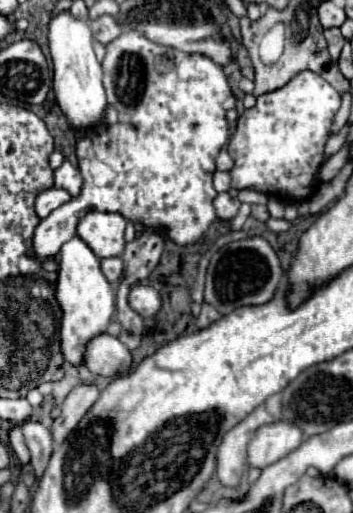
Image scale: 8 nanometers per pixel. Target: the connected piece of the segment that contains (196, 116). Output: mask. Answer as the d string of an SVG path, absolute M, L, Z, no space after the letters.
M124 31L118 39L114 39L112 43L106 45L106 57L102 61L102 69L104 69L104 87L106 87L106 95L108 95L108 109L106 109L106 123L102 129L92 131L86 137L78 137L76 143L76 155L78 155L78 169L84 177L84 185L82 185L82 193L78 197L74 197L70 203L64 203L62 207L54 209L46 219L42 219L34 231L32 237L32 245L34 245L34 253L38 259L46 261L46 259L56 259L62 243L66 243L66 239L72 239L72 235L76 233L76 225L78 219L82 215L86 215L90 209L96 207L96 211L116 211L122 213L126 219L138 221L142 225L166 231L170 235L170 239L178 245L188 245L200 239L200 235L208 229L208 225L212 221L216 221L216 209L214 209L214 199L216 199L216 189L212 185L212 175L214 175L214 159L218 155L218 151L228 143L230 139L230 131L228 131L228 121L226 121L226 111L222 107L224 99L230 95L230 85L228 79L222 71L220 65L216 65L210 57L202 55L202 53L184 53L172 47L164 47L158 45L154 41L148 41L142 33L138 31Z

